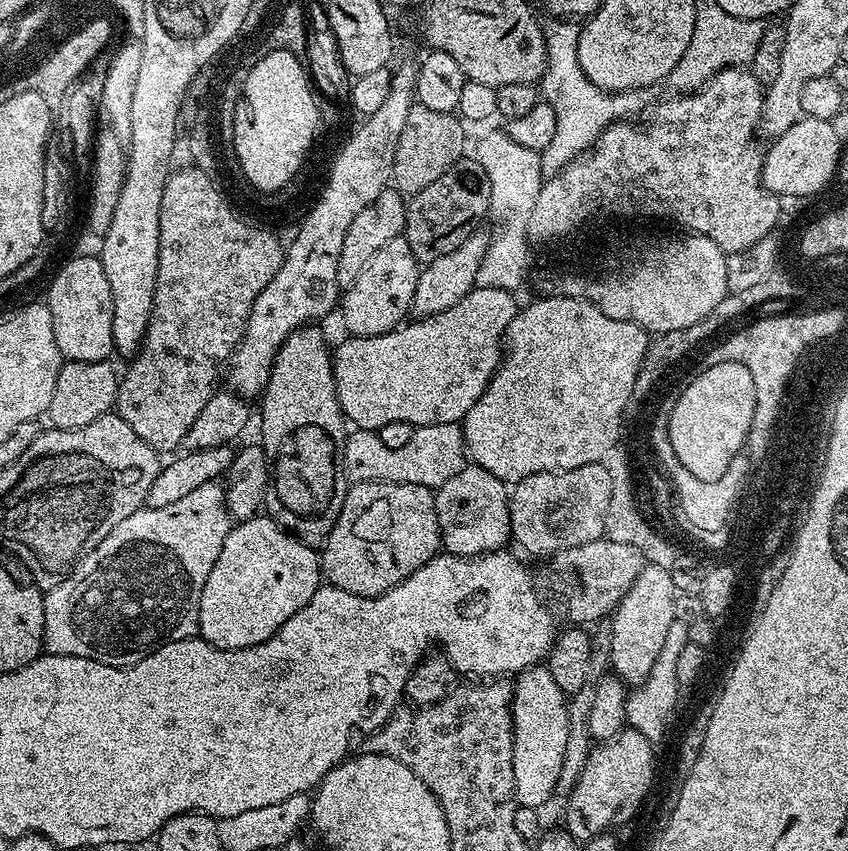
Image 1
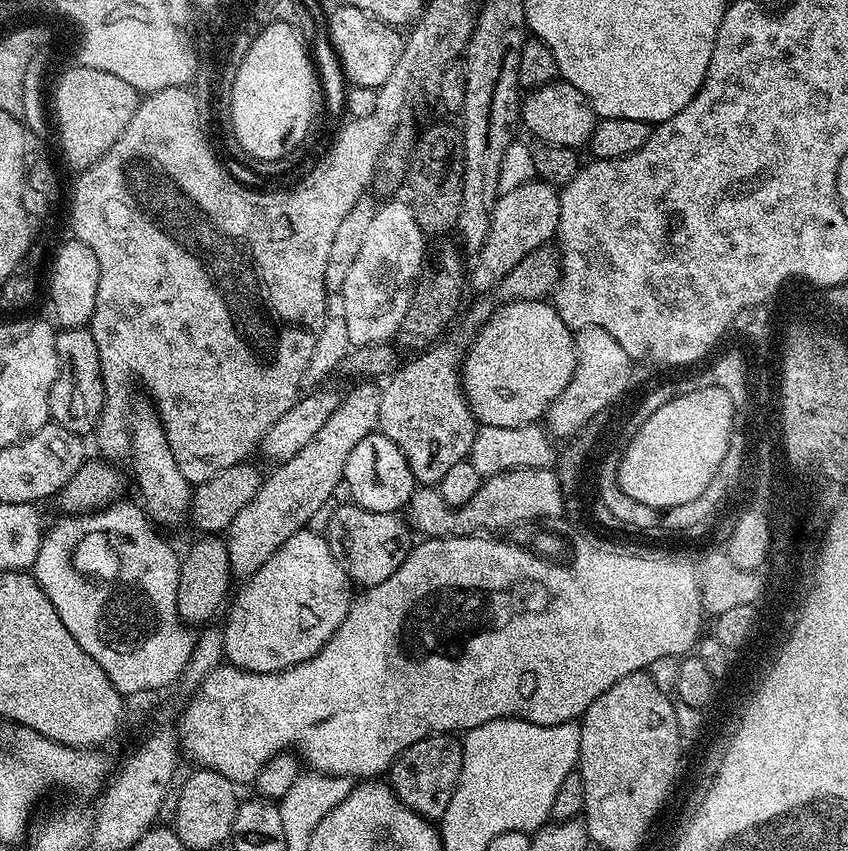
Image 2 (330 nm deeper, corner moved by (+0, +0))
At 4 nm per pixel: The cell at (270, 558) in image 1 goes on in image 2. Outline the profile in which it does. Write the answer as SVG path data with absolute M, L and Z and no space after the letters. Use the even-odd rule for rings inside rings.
M311 530L296 532L286 538L278 551L241 584L244 585L237 592L235 589L227 605L228 617L222 623L224 660L234 668L258 674L281 672L290 666L312 660L314 654L318 654L318 650L330 642L334 630L342 626L342 618L346 618L354 599L354 585L348 579L346 570L338 566L338 558L334 558L327 539Z

